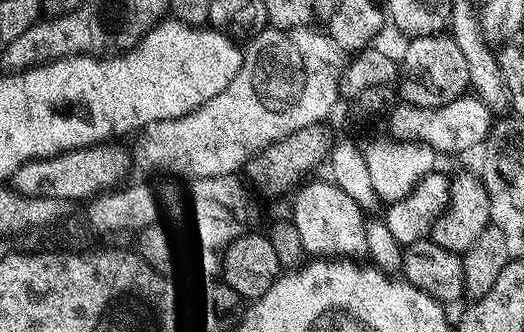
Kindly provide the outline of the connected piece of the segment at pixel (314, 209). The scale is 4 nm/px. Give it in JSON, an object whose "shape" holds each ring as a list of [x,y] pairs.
{"shape":[[[324,179],[305,182],[295,192],[296,204],[292,207],[290,218],[294,225],[298,225],[305,252],[312,257],[363,256],[366,251],[365,212],[336,183]]]}

